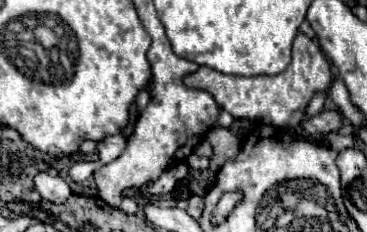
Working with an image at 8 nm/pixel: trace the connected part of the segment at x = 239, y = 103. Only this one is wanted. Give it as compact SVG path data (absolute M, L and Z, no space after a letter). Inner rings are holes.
M300 32L294 38L290 66L276 76L228 76L208 66L200 66L196 74L184 78L184 84L190 88L200 88L210 92L216 98L218 106L222 106L234 118L248 118L278 128L294 128L302 120L304 110L310 104L312 96L316 92L330 90L332 66L326 60L326 56L320 52L320 46Z

